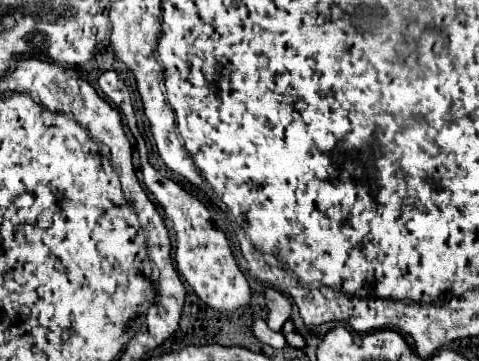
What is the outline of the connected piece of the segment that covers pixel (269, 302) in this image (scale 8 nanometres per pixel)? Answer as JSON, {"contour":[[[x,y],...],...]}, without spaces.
{"contour":[[[268,288],[266,290],[266,308],[268,308],[268,320],[266,320],[268,326],[274,332],[280,332],[282,324],[290,318],[290,312],[292,312],[292,304],[290,304],[288,296],[278,290]]]}

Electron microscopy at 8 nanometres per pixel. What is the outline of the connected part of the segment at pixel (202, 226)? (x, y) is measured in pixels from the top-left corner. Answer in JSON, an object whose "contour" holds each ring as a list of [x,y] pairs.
{"contour":[[[110,70],[110,72],[104,72],[100,76],[98,86],[102,88],[104,96],[108,96],[108,100],[126,116],[128,128],[132,130],[134,138],[138,140],[138,152],[140,152],[140,164],[142,164],[142,178],[144,178],[146,188],[154,194],[154,198],[162,206],[164,216],[172,222],[172,228],[176,230],[176,266],[178,266],[180,274],[184,276],[184,280],[190,284],[190,288],[196,292],[196,296],[206,306],[210,306],[212,310],[236,312],[236,310],[248,308],[250,300],[252,300],[252,290],[248,286],[248,280],[240,272],[234,256],[232,256],[232,250],[228,246],[228,240],[226,240],[224,232],[212,226],[208,208],[200,200],[196,200],[192,194],[188,194],[180,184],[176,184],[170,178],[164,178],[162,174],[158,174],[148,164],[146,144],[144,144],[144,138],[138,132],[134,110],[132,110],[130,92],[128,92],[128,86],[124,84],[124,80],[120,80],[114,70]]]}

